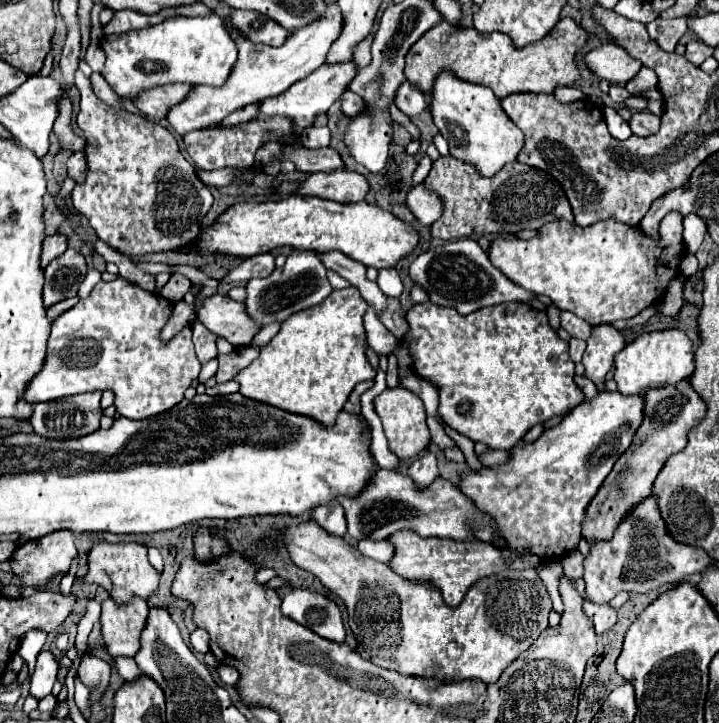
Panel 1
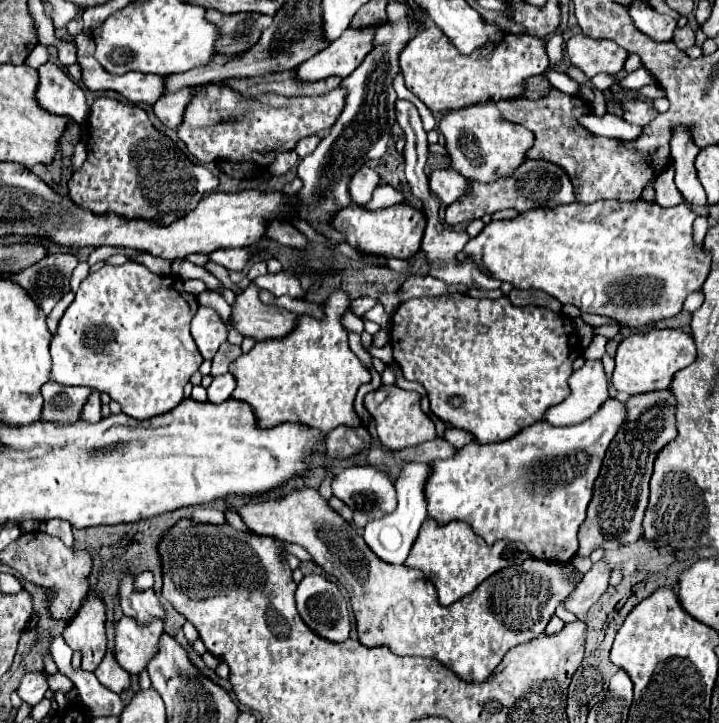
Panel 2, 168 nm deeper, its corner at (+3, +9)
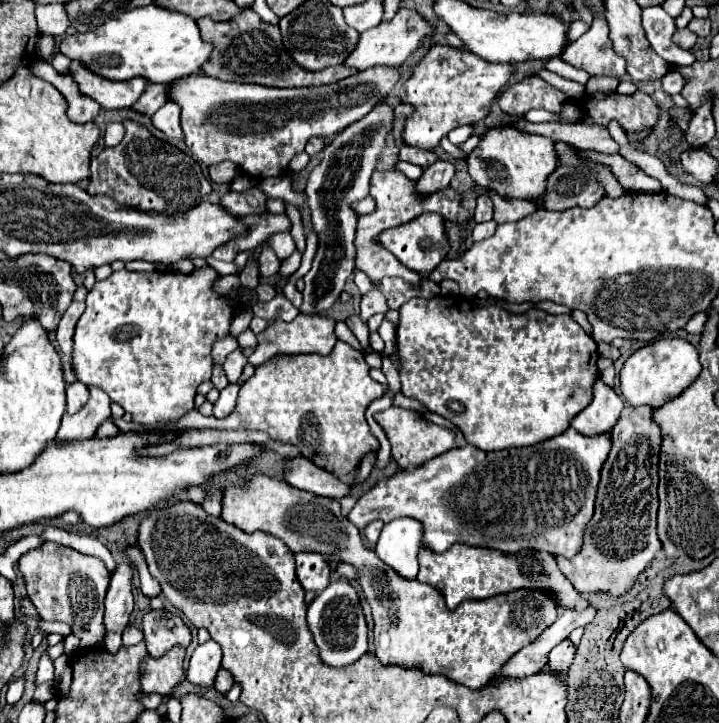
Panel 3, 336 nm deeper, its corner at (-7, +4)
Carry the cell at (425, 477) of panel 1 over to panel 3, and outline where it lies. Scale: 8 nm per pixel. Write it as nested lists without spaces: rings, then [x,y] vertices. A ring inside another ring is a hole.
[[[394,519],[384,525],[376,543],[376,555],[404,579],[416,579],[416,553],[422,545],[422,523],[416,519]]]

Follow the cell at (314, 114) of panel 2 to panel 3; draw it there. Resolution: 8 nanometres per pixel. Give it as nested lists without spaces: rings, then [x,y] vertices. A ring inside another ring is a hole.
[[[370,67],[368,71],[358,71],[356,75],[350,75],[342,81],[336,81],[332,85],[318,85],[318,87],[300,87],[300,89],[276,89],[276,87],[264,87],[264,85],[252,85],[252,83],[226,83],[226,81],[220,81],[220,79],[214,79],[214,77],[206,77],[206,75],[186,75],[184,79],[176,79],[176,83],[168,83],[168,101],[174,101],[178,107],[180,107],[180,123],[182,123],[182,131],[184,131],[184,141],[188,145],[188,149],[192,151],[194,159],[202,165],[214,165],[214,163],[220,163],[220,161],[232,161],[242,173],[250,175],[250,177],[278,177],[278,175],[284,175],[286,169],[288,169],[288,163],[294,155],[302,153],[304,151],[304,145],[310,137],[314,135],[320,135],[324,139],[332,137],[332,135],[338,135],[340,131],[344,131],[350,123],[362,119],[364,115],[368,115],[368,111],[372,111],[372,107],[376,107],[376,103],[382,103],[388,93],[392,91],[392,87],[398,83],[400,79],[400,71],[398,67]]]

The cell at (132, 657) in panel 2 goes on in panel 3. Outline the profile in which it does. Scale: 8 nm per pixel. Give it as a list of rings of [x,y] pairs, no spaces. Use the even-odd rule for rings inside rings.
[[[172,647],[162,659],[152,659],[150,655],[142,661],[142,689],[146,693],[158,693],[168,697],[172,689],[182,683],[184,677],[184,647]]]

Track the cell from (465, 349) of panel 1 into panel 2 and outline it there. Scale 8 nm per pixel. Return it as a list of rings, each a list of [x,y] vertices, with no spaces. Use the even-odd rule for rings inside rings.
[[[450,294],[450,296],[438,296],[438,298],[412,298],[406,300],[398,306],[398,310],[392,316],[392,324],[390,324],[390,344],[394,348],[394,360],[400,364],[404,378],[406,380],[416,380],[420,382],[426,390],[428,390],[428,400],[430,400],[430,408],[432,412],[440,418],[450,422],[454,428],[462,428],[466,432],[472,432],[474,438],[482,444],[488,442],[502,442],[504,438],[510,438],[514,434],[518,434],[518,430],[544,420],[544,412],[562,402],[568,394],[570,394],[570,386],[568,386],[568,378],[572,374],[572,360],[580,354],[580,340],[578,340],[578,332],[572,324],[572,320],[564,314],[554,314],[546,308],[540,306],[514,306],[506,296],[498,298],[498,300],[490,300],[490,298],[474,298],[470,294]]]

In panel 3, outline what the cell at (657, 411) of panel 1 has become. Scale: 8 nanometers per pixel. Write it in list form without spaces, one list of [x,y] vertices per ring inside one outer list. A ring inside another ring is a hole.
[[[636,407],[610,429],[612,449],[600,471],[596,507],[584,529],[584,545],[574,557],[556,557],[560,571],[570,579],[578,593],[626,595],[662,549],[656,535],[658,453],[662,437],[660,427],[652,421],[652,413],[652,407]]]

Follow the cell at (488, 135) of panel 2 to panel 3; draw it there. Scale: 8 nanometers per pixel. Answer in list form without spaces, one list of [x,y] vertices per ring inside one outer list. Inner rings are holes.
[[[514,127],[488,129],[480,145],[468,157],[470,177],[484,189],[508,199],[524,199],[542,203],[548,175],[558,167],[554,141],[540,135],[520,133]]]

